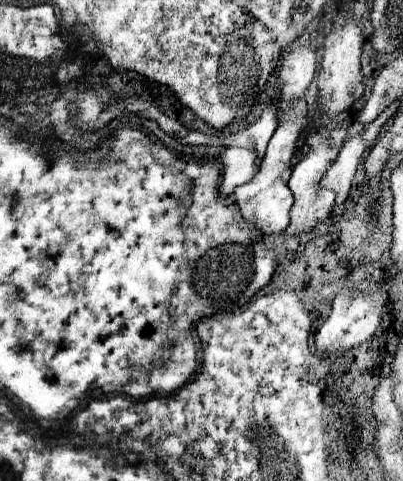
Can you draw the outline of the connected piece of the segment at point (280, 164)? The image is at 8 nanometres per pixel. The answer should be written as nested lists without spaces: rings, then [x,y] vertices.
[[[301,99],[295,103],[295,107],[289,113],[283,113],[277,125],[277,131],[273,133],[269,145],[267,145],[267,153],[263,157],[263,163],[259,167],[259,173],[245,185],[239,185],[235,189],[235,197],[241,209],[241,215],[247,219],[249,225],[263,229],[263,231],[271,231],[271,233],[281,233],[287,229],[289,225],[289,211],[293,205],[293,195],[287,187],[287,181],[291,177],[291,155],[295,151],[295,143],[299,139],[299,135],[303,133],[303,129],[309,125],[309,103],[307,99]]]

